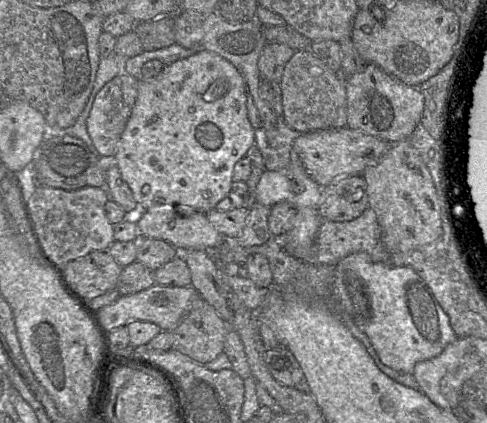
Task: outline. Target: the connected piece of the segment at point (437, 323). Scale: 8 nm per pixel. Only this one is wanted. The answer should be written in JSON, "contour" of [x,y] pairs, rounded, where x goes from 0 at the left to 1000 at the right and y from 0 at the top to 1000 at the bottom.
{"contour":[[[747,596],[719,600],[688,629],[684,695],[698,726],[754,792],[782,856],[813,877],[846,884],[856,856],[901,839],[920,813],[940,799],[924,771],[922,749],[885,683],[844,631],[768,619]]]}

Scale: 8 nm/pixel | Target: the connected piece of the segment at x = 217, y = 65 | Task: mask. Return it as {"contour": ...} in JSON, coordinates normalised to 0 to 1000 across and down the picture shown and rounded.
{"contour":[[[409,121],[388,135],[339,154],[331,173],[302,191],[285,189],[283,225],[271,255],[269,272],[238,348],[230,383],[234,383],[267,442],[285,496],[324,496],[333,492],[359,492],[361,487],[388,487],[407,501],[423,504],[439,494],[446,480],[474,452],[478,397],[485,383],[505,369],[509,355],[524,340],[522,305],[511,286],[505,255],[505,215],[497,177],[456,132],[431,123]]]}

